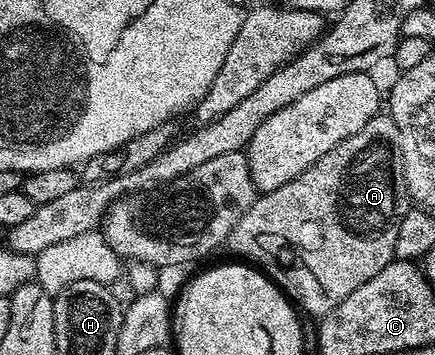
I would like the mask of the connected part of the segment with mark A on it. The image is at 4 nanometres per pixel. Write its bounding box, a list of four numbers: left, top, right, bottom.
[227,113,410,317]

